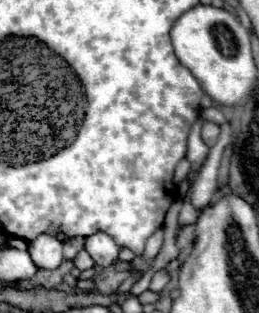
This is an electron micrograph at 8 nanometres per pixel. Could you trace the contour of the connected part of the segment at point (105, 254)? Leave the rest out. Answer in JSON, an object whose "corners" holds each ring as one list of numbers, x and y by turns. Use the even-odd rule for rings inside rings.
{"corners":[[94,233,94,235,86,237,84,249,90,253,94,263,100,267,114,265,114,261,118,259,118,253,120,253,120,247,106,233]]}

